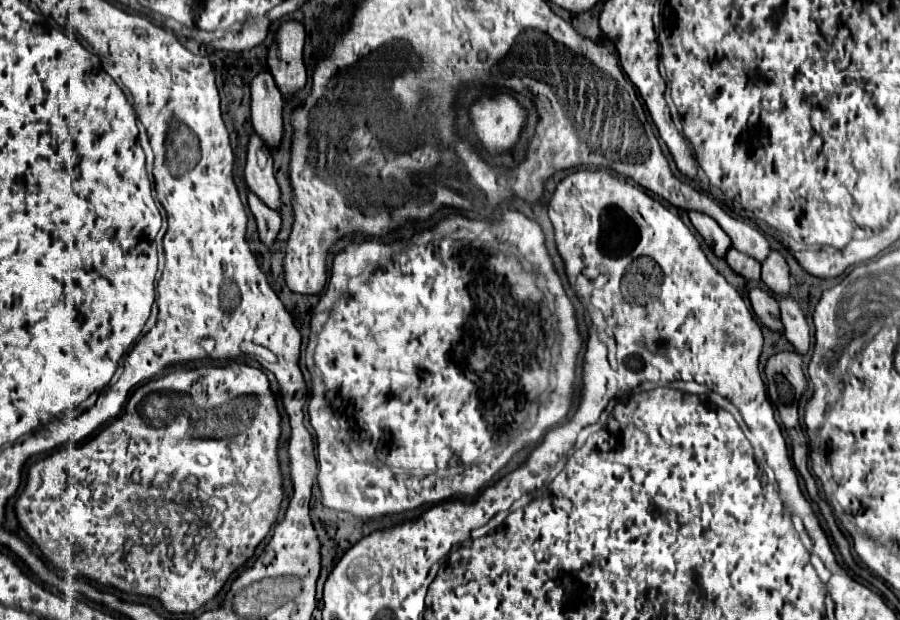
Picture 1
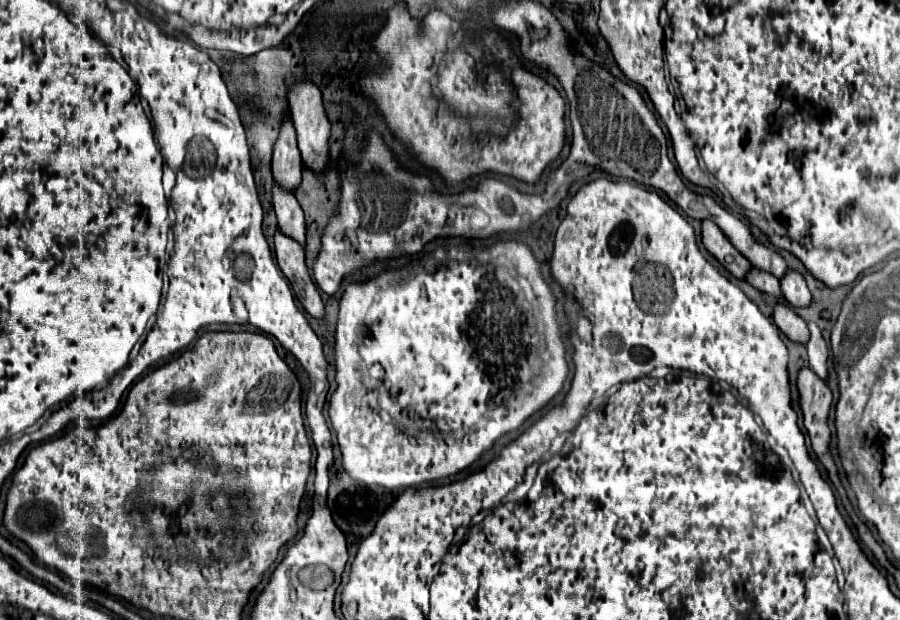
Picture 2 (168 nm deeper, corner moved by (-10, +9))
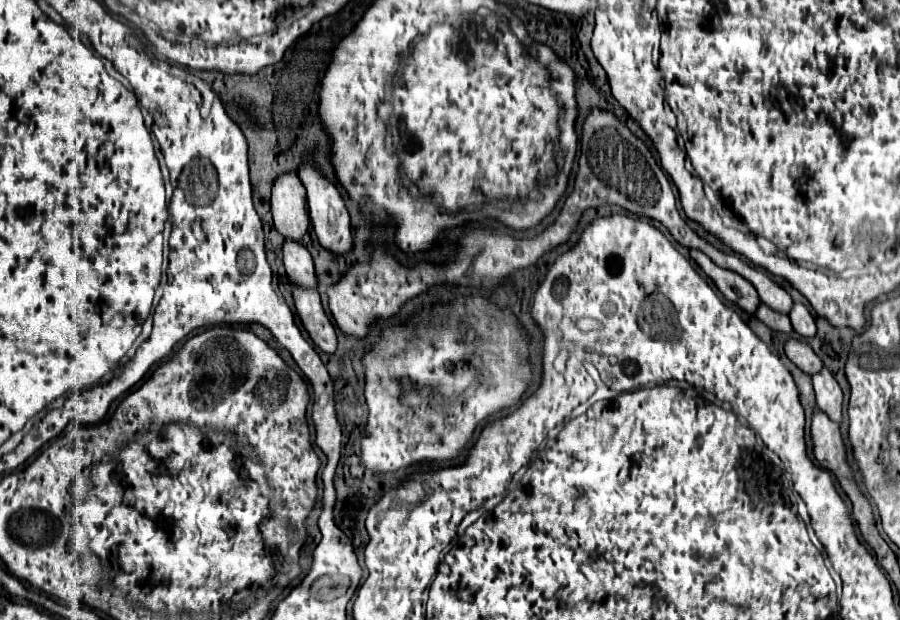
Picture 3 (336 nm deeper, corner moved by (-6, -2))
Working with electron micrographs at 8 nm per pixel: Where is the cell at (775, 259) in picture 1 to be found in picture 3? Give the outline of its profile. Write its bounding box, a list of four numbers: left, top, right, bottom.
[791,304,817,338]

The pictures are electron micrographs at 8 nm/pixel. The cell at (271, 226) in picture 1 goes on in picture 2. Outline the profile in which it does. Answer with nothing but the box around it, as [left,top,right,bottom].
[275,229,323,317]

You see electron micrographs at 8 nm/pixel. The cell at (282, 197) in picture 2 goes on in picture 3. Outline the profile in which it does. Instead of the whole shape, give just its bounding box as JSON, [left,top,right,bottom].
[283,242,317,288]

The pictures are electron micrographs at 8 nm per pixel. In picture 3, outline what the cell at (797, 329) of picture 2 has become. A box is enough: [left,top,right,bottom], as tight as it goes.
[785,338,823,376]

